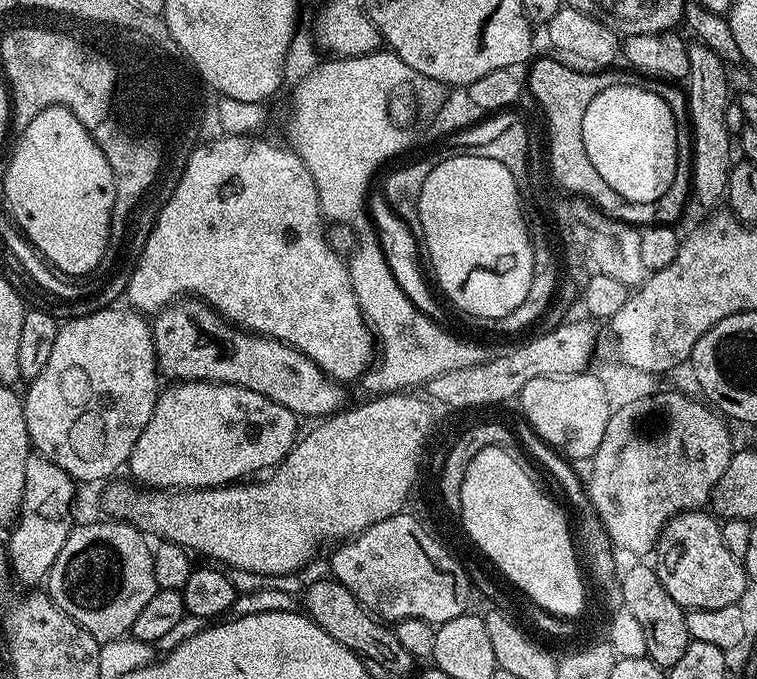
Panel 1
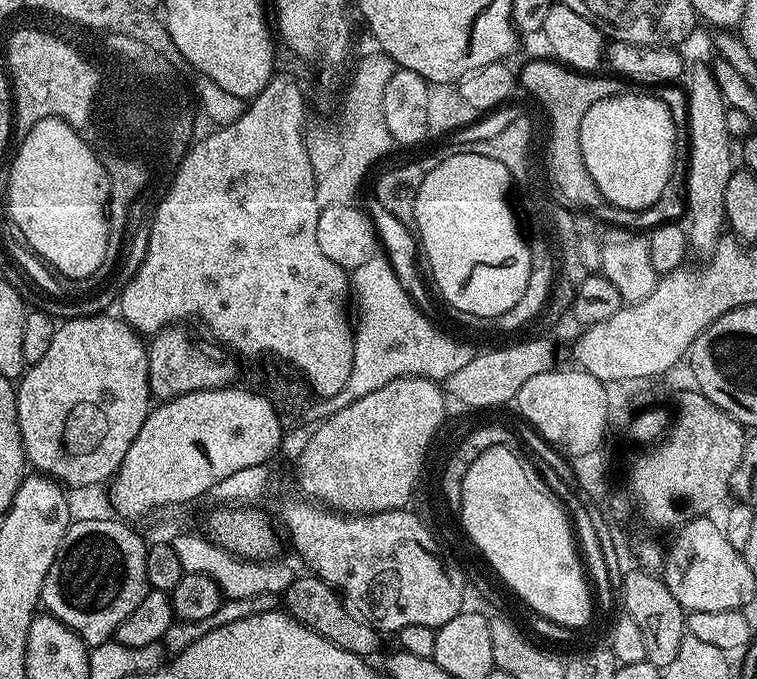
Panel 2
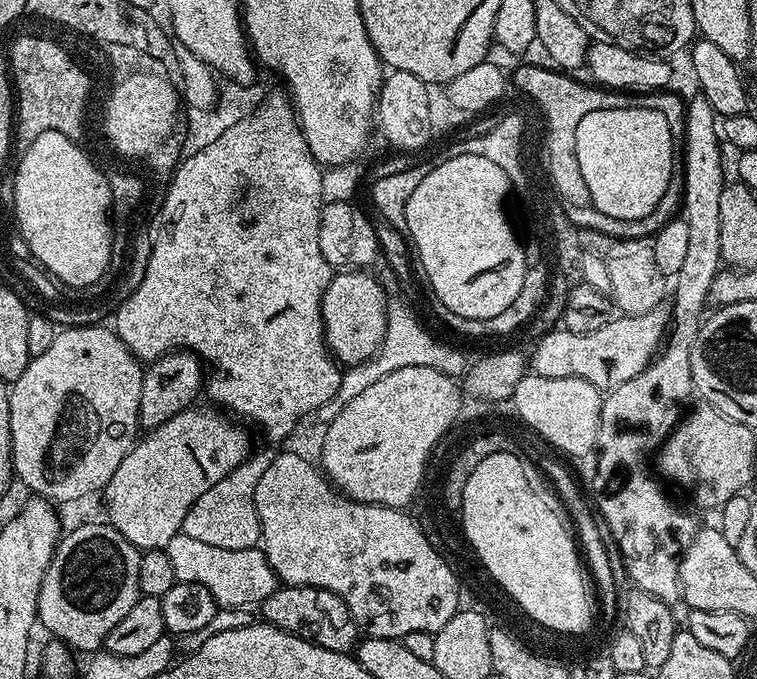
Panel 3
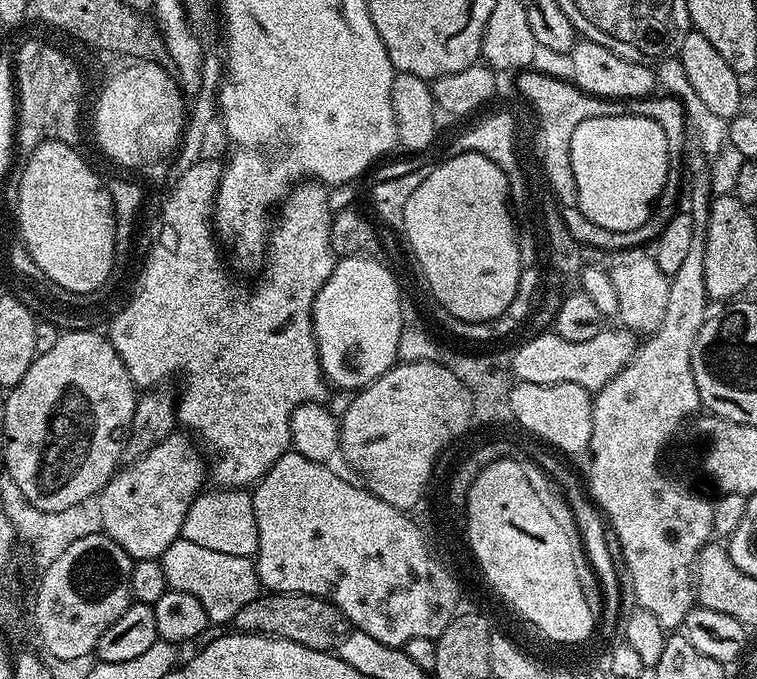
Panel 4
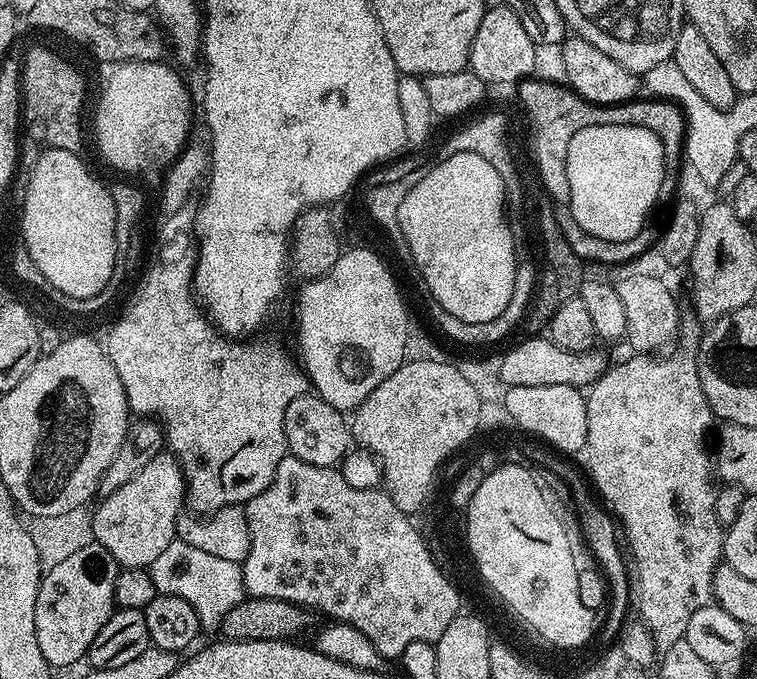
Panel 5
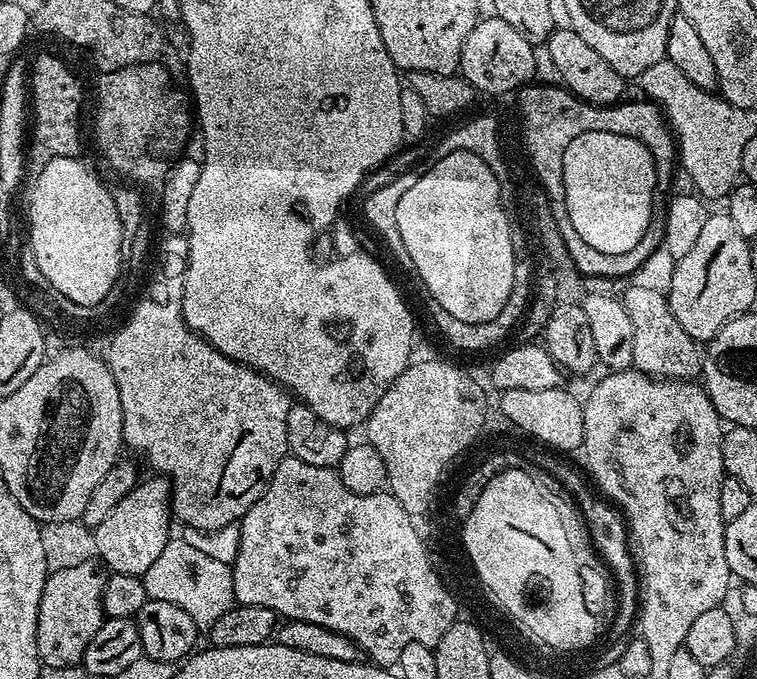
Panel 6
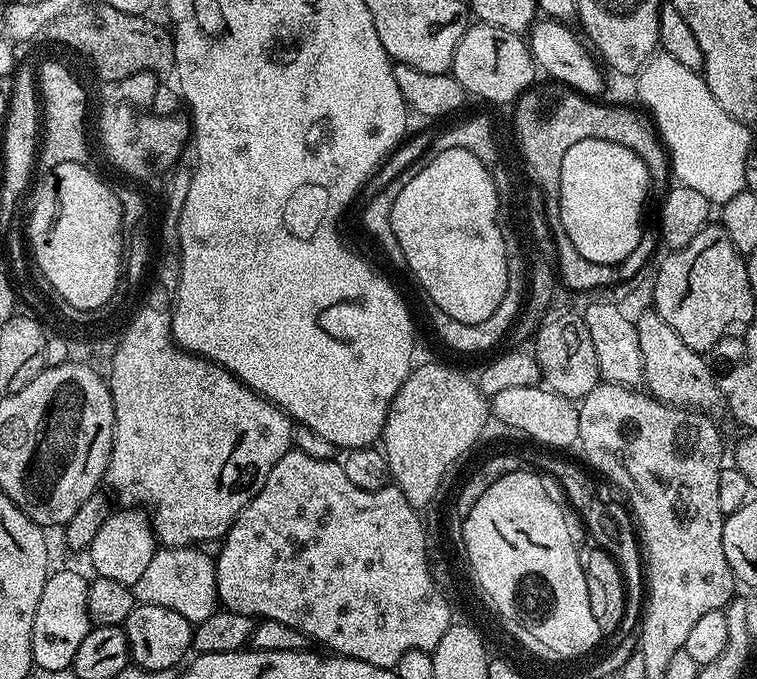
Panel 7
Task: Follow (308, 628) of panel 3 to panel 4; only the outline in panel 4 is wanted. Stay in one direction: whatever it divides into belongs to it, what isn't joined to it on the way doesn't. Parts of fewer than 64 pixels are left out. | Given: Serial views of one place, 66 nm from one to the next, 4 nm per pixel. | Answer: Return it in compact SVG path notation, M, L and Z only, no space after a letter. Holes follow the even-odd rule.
M268 592L254 598L254 602L246 602L246 606L238 610L234 628L237 632L277 636L319 652L332 652L344 633L349 631L350 625L338 610L338 606L328 600L317 596L293 596L290 592Z

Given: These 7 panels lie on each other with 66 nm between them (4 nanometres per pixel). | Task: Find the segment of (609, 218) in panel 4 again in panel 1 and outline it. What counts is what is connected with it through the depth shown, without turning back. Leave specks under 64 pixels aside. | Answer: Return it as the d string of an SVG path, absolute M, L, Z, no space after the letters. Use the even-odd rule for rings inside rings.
M613 82L609 88L595 96L590 106L586 106L586 114L582 114L582 141L586 154L594 170L602 176L602 182L606 182L606 186L610 186L610 190L614 190L621 200L630 203L654 202L669 189L678 162L675 116L659 91L652 89L651 92L636 84L620 82Z

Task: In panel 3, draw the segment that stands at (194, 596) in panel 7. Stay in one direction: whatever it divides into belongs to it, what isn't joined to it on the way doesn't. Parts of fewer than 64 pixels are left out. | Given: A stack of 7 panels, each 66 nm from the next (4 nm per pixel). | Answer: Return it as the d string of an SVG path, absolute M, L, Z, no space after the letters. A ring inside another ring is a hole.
M180 531L170 538L166 549L170 558L170 566L179 582L196 582L198 586L206 586L214 596L217 609L248 608L258 606L270 594L274 594L278 581L266 554L259 547L230 550L193 539Z

